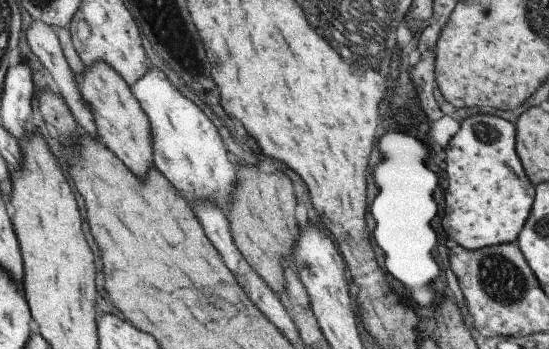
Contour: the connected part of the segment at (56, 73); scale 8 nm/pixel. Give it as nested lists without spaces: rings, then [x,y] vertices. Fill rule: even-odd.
[[[32,21],[32,25],[28,27],[26,31],[27,43],[30,49],[34,52],[34,55],[38,57],[42,65],[45,67],[51,80],[52,86],[57,90],[57,94],[64,99],[70,113],[75,117],[77,125],[80,129],[84,127],[84,131],[88,131],[88,135],[96,135],[96,121],[92,117],[92,111],[88,109],[88,105],[85,105],[80,97],[80,91],[78,91],[78,85],[76,85],[76,76],[72,73],[70,66],[62,54],[62,47],[60,46],[60,41],[58,37],[54,34],[54,31],[49,25],[42,23],[41,21]],[[82,125],[82,127],[80,127]]]

